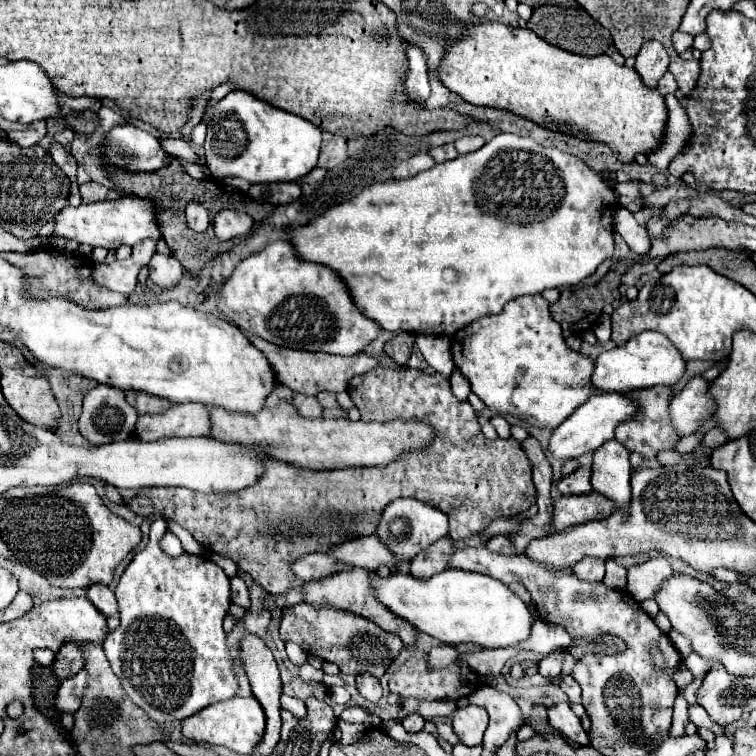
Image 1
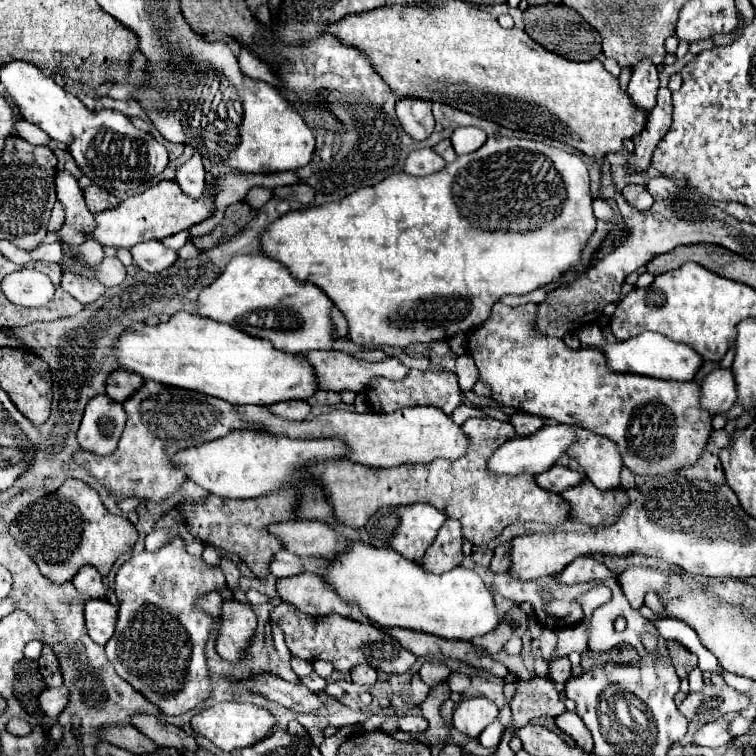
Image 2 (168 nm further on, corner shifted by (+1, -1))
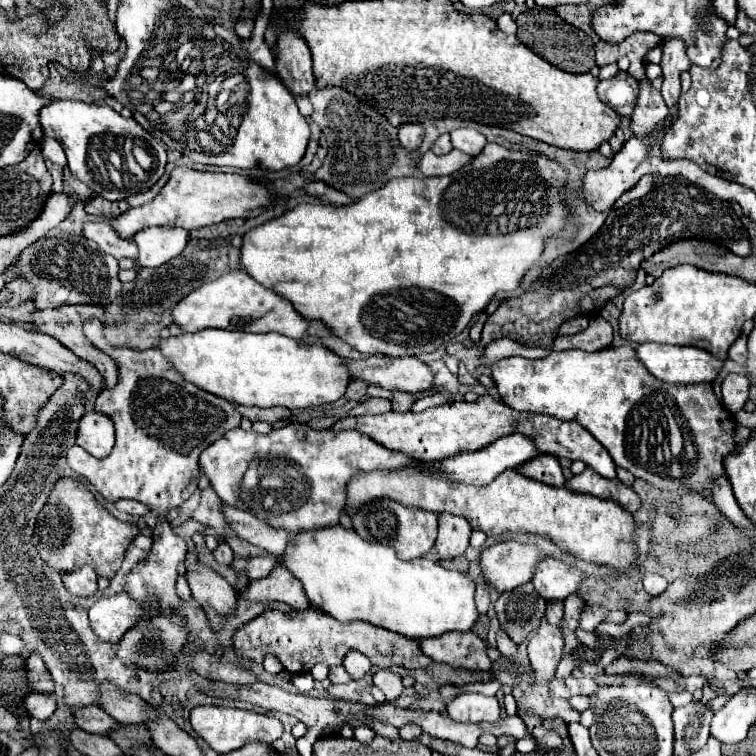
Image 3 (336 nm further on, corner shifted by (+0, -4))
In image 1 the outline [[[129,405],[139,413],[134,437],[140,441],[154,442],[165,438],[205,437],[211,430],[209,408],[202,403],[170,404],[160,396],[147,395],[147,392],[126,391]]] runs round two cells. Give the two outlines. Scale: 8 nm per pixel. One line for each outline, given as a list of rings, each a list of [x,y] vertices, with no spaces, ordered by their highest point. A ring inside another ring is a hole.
[[[126,391],[125,398],[127,403],[132,405],[139,415],[160,415],[168,411],[169,406],[171,406],[167,399],[147,395],[147,392]]]
[[[182,403],[171,404],[168,411],[160,415],[139,415],[136,423],[134,437],[140,439],[140,441],[154,442],[165,438],[188,438],[188,437],[205,437],[211,430],[211,422],[209,419],[209,408],[202,403]]]

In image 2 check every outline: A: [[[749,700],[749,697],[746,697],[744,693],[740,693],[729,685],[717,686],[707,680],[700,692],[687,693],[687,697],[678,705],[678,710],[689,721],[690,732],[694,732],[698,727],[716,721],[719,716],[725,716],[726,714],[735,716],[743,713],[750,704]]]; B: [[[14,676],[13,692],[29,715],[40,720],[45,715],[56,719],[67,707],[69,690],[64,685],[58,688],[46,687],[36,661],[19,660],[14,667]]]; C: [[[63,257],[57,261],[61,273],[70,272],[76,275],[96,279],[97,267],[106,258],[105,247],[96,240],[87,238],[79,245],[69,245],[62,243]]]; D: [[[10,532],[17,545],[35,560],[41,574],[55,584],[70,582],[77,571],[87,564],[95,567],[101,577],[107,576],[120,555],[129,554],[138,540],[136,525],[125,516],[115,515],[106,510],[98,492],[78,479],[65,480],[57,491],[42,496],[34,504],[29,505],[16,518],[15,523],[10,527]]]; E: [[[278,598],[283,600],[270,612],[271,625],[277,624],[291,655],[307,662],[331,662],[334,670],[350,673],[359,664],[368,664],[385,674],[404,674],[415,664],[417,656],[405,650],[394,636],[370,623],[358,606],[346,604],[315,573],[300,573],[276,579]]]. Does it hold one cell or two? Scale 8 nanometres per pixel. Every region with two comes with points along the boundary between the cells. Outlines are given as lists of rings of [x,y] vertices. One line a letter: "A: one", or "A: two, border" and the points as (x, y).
A: one
B: two, border (46, 687), (37, 696), (38, 706), (46, 714)
C: one
D: one
E: two, border (282, 602), (292, 603), (310, 615), (338, 613), (355, 620), (369, 622)

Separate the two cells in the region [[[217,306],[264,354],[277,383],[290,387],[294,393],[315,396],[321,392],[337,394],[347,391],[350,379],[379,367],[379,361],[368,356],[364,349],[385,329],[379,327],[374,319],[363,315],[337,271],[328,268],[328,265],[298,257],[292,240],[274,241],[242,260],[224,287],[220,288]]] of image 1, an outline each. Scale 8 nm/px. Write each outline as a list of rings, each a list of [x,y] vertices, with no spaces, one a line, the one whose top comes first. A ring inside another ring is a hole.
[[[277,240],[265,245],[254,254],[249,255],[236,266],[232,275],[218,294],[217,306],[224,316],[230,318],[233,325],[244,330],[253,331],[261,339],[280,347],[328,353],[336,356],[351,356],[363,353],[385,329],[379,327],[374,319],[363,315],[348,290],[344,279],[328,265],[305,261],[298,257],[292,240]]]
[[[240,328],[240,332],[264,354],[274,372],[277,383],[290,387],[290,390],[294,393],[315,396],[321,392],[337,394],[338,392],[347,391],[350,379],[379,367],[379,361],[368,356],[365,352],[346,357],[301,351],[269,343],[269,341],[261,339],[260,335],[256,335],[250,330]]]

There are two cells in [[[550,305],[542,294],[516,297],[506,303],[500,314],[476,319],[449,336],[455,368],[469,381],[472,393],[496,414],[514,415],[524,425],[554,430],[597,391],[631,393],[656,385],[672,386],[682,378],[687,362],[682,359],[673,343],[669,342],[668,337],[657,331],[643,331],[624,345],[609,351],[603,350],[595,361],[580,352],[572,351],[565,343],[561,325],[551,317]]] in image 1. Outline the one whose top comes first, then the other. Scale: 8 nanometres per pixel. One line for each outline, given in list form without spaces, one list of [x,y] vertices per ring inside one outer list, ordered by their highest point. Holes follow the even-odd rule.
[[[542,294],[516,297],[516,299],[512,299],[512,301],[506,303],[500,314],[487,315],[481,319],[476,319],[476,321],[472,321],[472,323],[468,324],[466,327],[453,333],[449,338],[450,352],[455,368],[458,369],[458,371],[462,373],[462,376],[469,381],[472,393],[475,393],[477,397],[484,402],[486,405],[485,407],[501,416],[504,414],[517,416],[520,421],[524,422],[524,425],[528,424],[538,428],[548,427],[554,430],[561,423],[564,423],[564,421],[576,411],[577,407],[580,407],[582,403],[585,403],[585,401],[598,390],[592,386],[591,382],[595,362],[593,359],[582,355],[580,352],[572,351],[572,349],[566,345],[565,338],[561,331],[561,325],[551,317],[549,310],[550,305],[551,304],[547,301],[547,298],[542,296]]]
[[[643,331],[624,345],[603,350],[594,362],[591,382],[596,390],[629,393],[656,385],[672,386],[682,378],[687,364],[668,337],[657,331]]]

